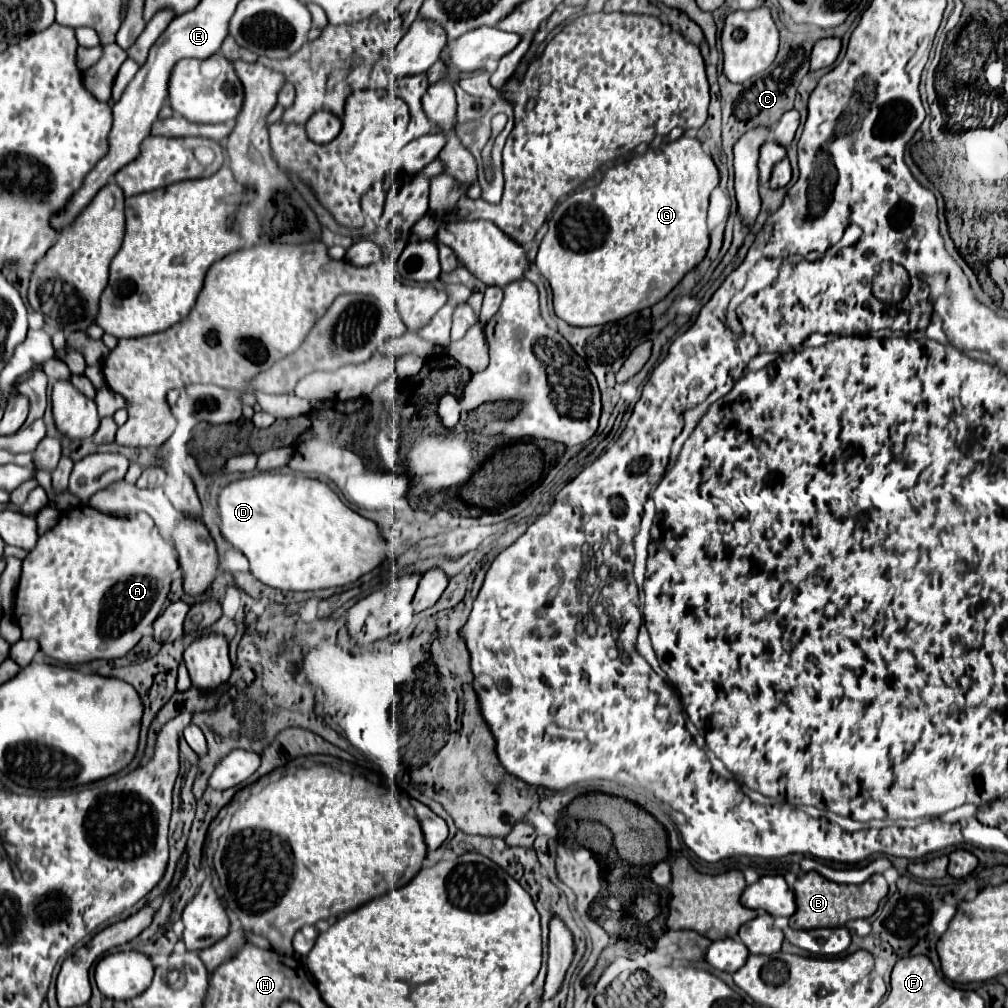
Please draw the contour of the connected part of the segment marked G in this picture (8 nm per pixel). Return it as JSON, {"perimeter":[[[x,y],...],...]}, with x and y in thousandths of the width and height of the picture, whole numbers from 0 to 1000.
{"perimeter":[[[676,135],[674,139],[662,143],[656,141],[652,145],[644,145],[640,149],[640,153],[636,155],[628,155],[626,159],[608,165],[606,169],[602,169],[596,177],[596,181],[588,187],[580,187],[580,188],[572,188],[566,194],[563,194],[559,200],[553,202],[553,206],[549,208],[543,224],[543,232],[535,242],[535,250],[533,250],[533,268],[545,278],[547,288],[549,288],[549,306],[551,312],[561,317],[566,323],[594,323],[594,321],[602,321],[608,317],[616,317],[632,308],[644,306],[648,302],[652,302],[654,298],[658,298],[674,280],[676,276],[688,268],[701,252],[703,246],[703,230],[701,230],[701,204],[703,204],[703,192],[707,190],[707,187],[713,183],[713,169],[707,161],[705,155],[701,155],[695,147],[695,141],[691,137],[684,137],[684,135]]]}

